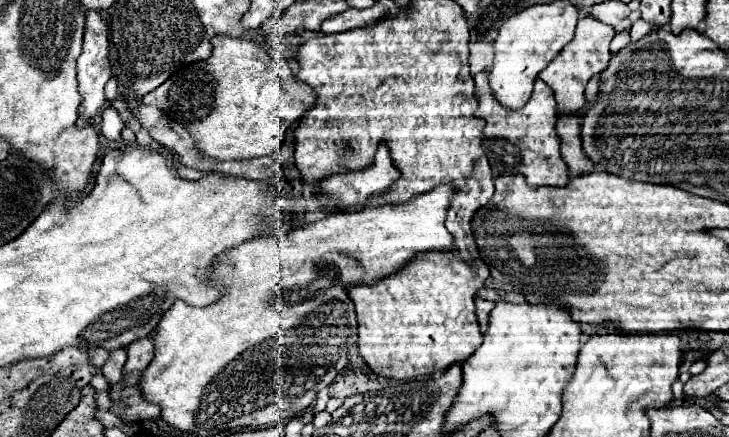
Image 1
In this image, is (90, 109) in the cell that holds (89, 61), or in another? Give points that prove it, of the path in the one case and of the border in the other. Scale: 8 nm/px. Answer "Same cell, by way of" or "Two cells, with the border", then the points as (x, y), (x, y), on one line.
Same cell, by way of (83, 67)

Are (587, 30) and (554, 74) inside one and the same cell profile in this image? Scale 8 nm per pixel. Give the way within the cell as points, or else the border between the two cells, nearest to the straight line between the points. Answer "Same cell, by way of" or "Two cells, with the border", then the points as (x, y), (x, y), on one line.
Same cell, by way of (572, 69)

